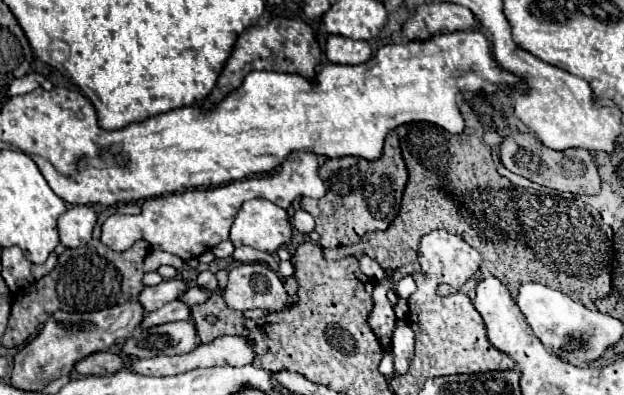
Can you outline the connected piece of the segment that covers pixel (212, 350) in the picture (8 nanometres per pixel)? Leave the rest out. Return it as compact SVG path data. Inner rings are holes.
M226 335L226 337L218 337L208 345L198 345L192 353L186 355L158 355L152 359L130 359L130 369L140 373L140 375L178 375L178 373L186 373L198 367L242 367L242 365L250 365L254 361L256 353L254 347L246 341L240 339L238 335Z

